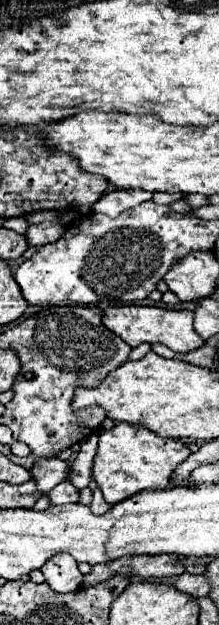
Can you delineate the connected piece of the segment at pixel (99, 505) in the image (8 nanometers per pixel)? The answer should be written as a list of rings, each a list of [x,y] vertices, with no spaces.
[[[100,488],[94,490],[94,500],[92,500],[92,504],[90,504],[90,510],[92,510],[94,514],[104,514],[104,512],[110,510],[110,504],[104,502],[104,496],[102,496],[102,490],[100,490]]]

